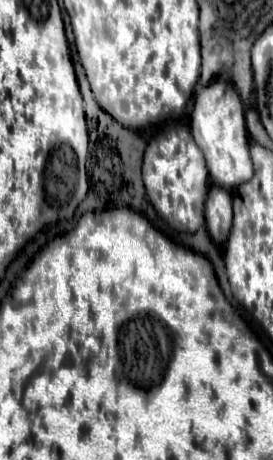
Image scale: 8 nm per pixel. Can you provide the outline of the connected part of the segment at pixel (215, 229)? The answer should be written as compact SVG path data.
M210 187L206 197L206 227L214 243L224 245L232 227L232 197L222 187Z

